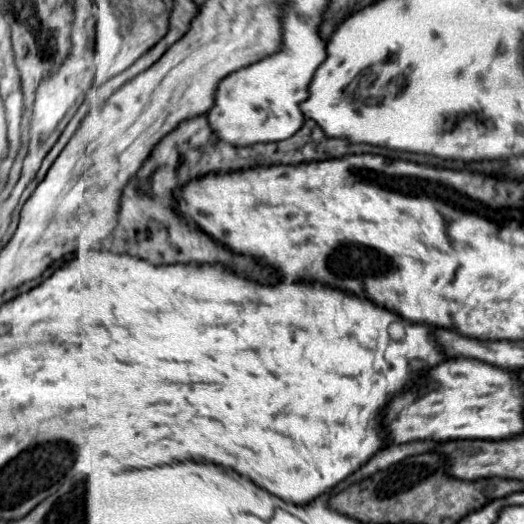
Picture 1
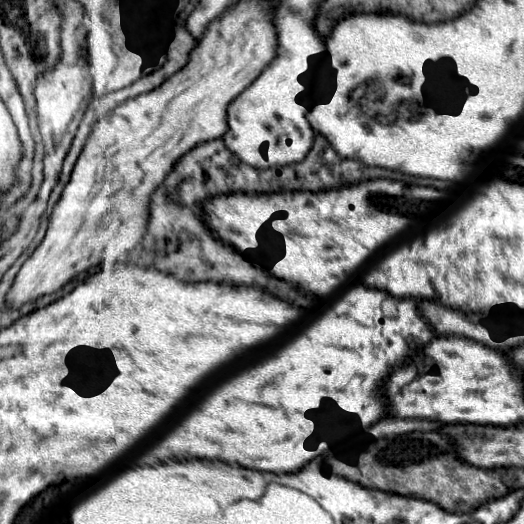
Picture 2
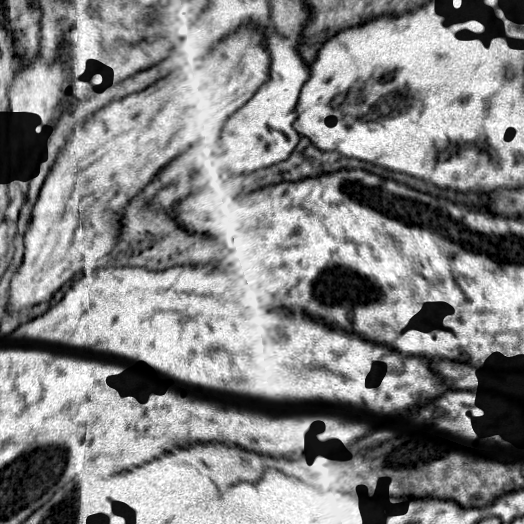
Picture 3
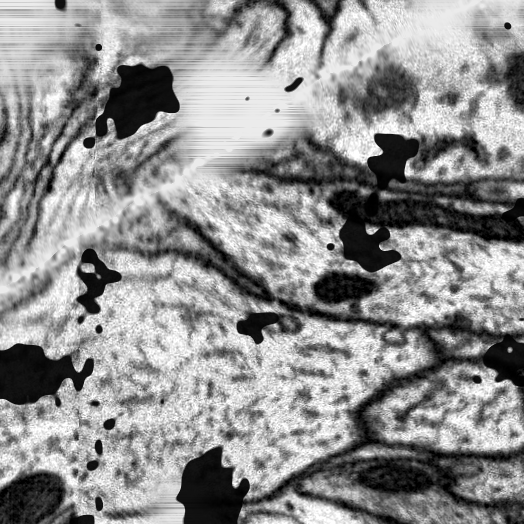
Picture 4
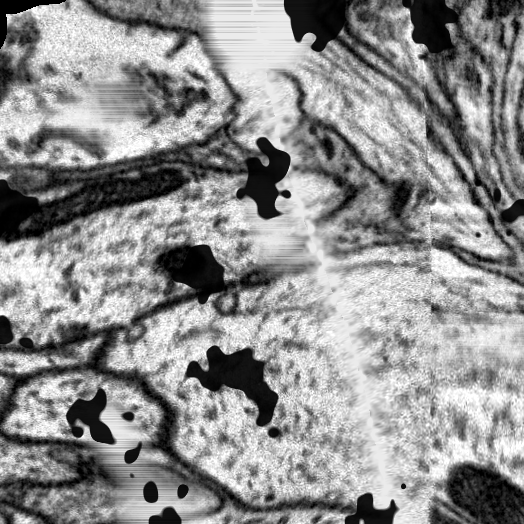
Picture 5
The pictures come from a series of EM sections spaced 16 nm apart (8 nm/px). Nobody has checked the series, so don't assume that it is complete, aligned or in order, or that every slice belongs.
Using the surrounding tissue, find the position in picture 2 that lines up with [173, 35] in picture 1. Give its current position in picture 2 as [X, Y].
[172, 66]

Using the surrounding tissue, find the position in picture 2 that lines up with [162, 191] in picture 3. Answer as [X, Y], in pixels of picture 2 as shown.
[182, 184]

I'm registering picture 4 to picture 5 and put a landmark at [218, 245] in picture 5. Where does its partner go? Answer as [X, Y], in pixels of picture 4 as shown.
[296, 268]

